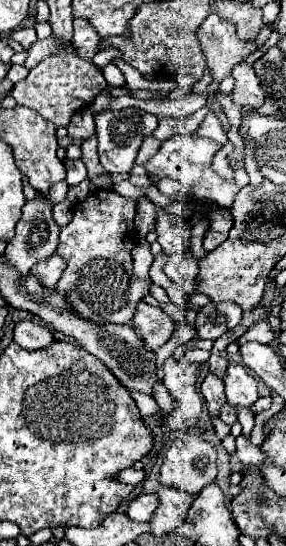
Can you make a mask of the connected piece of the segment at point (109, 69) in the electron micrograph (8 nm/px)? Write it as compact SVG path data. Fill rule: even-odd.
M109 63L102 69L103 75L111 87L121 87L126 85L125 77L114 63Z

